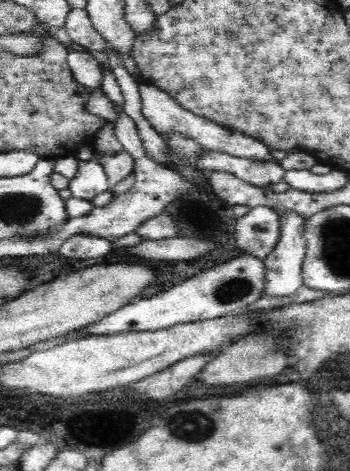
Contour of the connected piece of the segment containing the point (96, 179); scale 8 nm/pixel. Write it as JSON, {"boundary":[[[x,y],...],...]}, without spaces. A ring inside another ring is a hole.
{"boundary":[[[77,158],[78,172],[68,188],[73,197],[92,200],[94,207],[104,207],[115,197],[107,181],[105,168],[95,161]]]}

